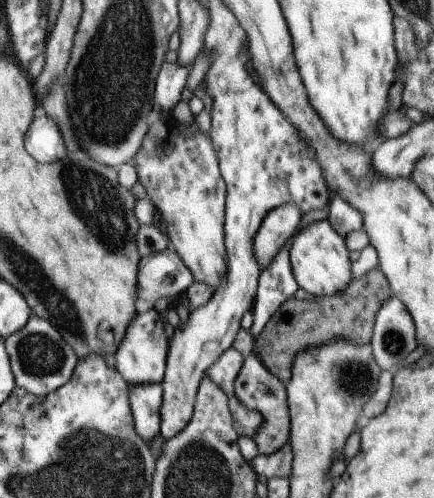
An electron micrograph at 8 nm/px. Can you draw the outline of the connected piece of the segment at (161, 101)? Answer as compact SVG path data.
M164 61L162 63L154 87L152 110L167 113L175 109L187 85L190 67L180 66L177 62Z

